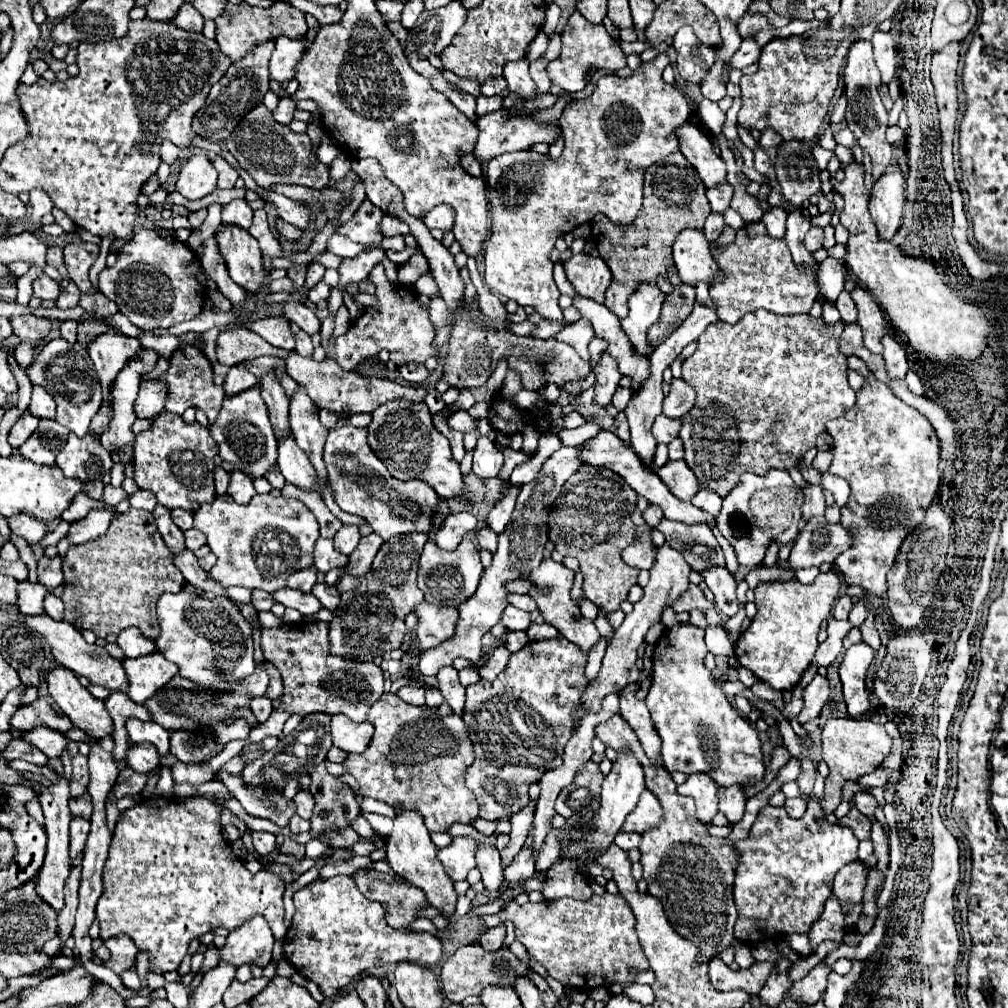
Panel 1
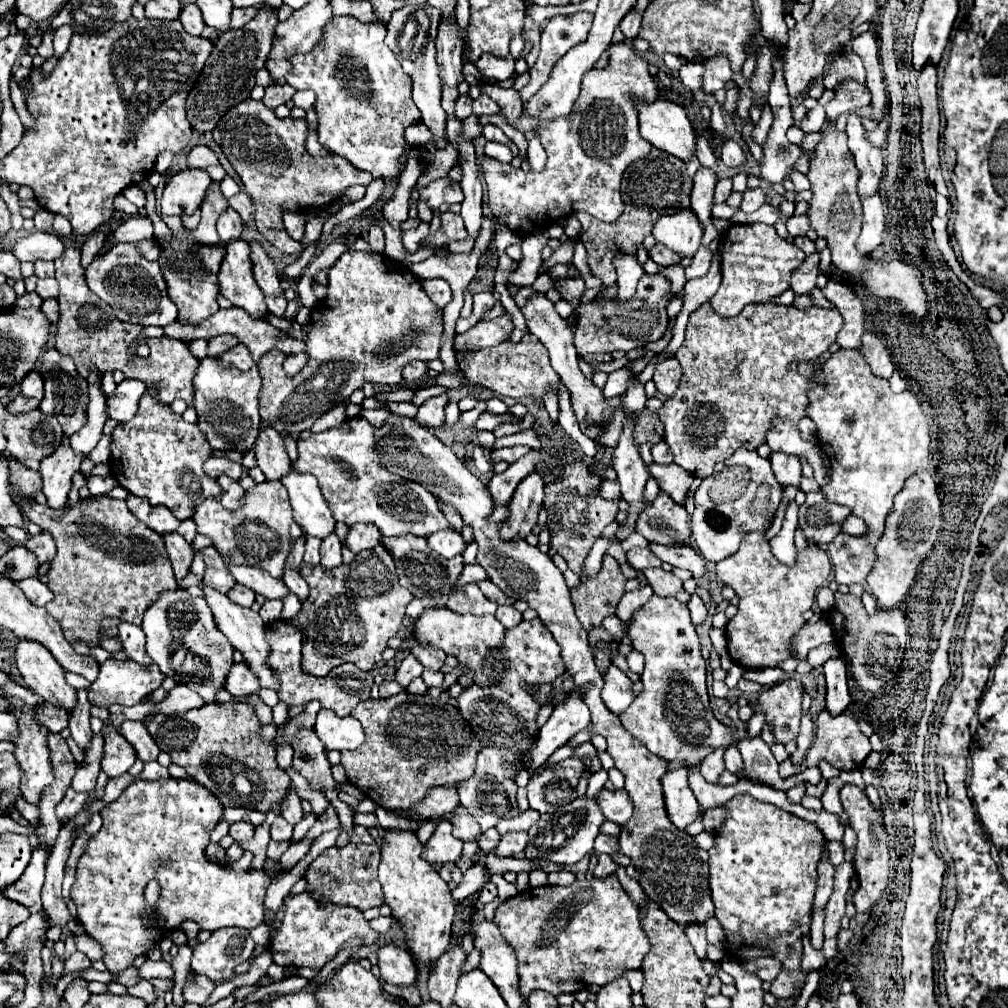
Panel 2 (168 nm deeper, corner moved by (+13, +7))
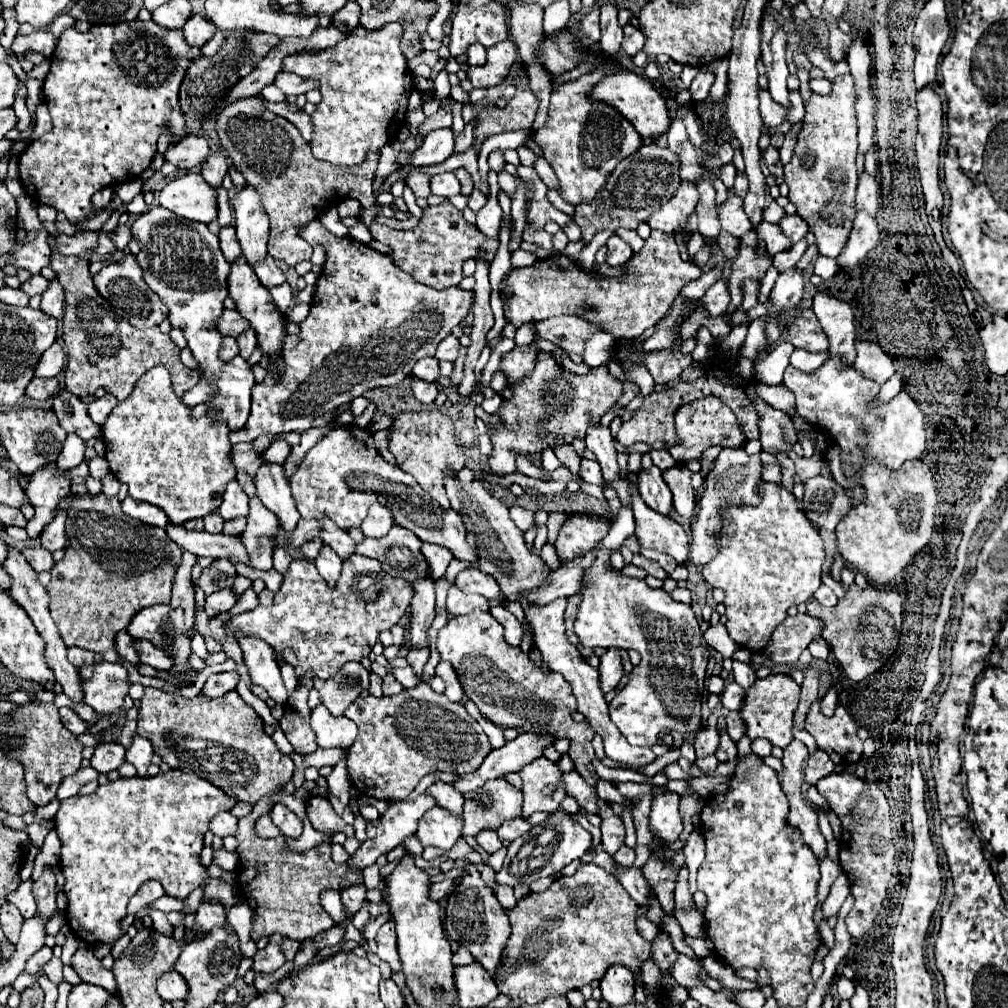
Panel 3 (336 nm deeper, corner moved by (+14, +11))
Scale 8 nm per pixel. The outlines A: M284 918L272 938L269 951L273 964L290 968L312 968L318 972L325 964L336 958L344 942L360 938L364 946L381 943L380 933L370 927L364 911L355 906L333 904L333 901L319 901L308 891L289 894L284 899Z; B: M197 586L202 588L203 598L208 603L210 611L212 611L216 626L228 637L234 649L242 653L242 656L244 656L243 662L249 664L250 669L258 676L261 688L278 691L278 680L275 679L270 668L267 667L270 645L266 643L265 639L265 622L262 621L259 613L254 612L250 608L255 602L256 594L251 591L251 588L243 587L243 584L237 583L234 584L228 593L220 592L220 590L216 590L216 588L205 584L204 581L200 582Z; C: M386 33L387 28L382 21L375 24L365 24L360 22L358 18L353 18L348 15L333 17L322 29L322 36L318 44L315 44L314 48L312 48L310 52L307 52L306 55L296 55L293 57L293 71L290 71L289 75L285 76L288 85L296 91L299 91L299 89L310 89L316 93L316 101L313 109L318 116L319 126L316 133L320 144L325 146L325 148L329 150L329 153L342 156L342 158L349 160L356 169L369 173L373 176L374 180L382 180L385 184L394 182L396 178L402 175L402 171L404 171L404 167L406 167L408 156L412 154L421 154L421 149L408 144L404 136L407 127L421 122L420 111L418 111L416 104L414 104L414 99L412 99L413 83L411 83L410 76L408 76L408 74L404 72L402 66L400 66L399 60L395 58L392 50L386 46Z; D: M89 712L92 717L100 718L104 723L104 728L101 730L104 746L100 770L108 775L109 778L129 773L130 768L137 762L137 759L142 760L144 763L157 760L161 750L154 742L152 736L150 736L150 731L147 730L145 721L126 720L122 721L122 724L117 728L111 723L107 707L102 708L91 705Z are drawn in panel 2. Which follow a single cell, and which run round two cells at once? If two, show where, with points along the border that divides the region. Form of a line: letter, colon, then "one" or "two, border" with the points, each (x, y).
A: one
B: two, border (227, 593), (236, 603), (249, 607)
C: one
D: two, border (118, 728), (121, 735), (133, 748), (137, 758)

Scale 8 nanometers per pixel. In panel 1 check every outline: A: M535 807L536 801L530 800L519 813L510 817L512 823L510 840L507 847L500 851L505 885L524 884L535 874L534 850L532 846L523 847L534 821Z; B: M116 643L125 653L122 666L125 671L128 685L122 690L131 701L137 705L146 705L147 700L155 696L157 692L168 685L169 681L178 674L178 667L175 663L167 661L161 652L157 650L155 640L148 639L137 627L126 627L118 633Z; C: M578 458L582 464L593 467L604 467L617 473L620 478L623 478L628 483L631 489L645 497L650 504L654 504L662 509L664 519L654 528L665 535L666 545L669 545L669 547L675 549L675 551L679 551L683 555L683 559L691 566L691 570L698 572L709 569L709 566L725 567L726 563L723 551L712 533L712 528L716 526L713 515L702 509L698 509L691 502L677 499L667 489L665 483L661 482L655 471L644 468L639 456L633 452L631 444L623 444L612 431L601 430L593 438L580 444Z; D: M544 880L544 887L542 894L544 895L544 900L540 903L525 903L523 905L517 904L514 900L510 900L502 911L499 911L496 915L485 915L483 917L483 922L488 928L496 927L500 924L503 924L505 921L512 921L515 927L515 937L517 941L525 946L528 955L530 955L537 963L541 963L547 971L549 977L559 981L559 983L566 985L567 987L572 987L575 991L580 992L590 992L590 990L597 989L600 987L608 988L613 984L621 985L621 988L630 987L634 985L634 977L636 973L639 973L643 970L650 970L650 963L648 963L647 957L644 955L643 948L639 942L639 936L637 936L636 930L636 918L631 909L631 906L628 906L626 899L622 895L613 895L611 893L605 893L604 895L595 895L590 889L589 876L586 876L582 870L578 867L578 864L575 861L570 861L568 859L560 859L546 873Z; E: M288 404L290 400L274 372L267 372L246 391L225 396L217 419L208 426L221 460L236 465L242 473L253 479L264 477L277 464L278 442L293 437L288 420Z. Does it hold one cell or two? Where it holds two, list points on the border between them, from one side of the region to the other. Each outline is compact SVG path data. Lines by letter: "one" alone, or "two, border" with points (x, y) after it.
A: two, border (523, 847), (512, 858), (504, 867)
B: two, border (156, 649), (151, 654), (125, 658)
C: two, border (664, 518), (679, 520), (688, 524), (704, 522), (711, 528)
D: two, border (593, 893), (584, 900), (575, 899), (570, 896), (563, 896), (552, 900), (545, 899)
E: two, border (258, 381), (261, 387), (261, 398), (267, 409), (268, 421), (277, 442)

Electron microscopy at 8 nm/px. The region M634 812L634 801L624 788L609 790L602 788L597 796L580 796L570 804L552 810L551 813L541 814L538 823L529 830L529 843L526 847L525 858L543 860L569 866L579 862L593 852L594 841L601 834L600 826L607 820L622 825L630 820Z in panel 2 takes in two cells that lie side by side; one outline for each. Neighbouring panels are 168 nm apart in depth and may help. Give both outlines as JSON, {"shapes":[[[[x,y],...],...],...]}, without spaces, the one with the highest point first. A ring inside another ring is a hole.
{"shapes":[[[[602,788],[597,795],[598,805],[605,813],[606,820],[622,825],[630,820],[634,812],[634,801],[630,798],[628,791],[624,788],[609,790]]],[[[580,796],[570,804],[552,810],[551,813],[541,814],[538,823],[529,830],[529,843],[526,847],[525,858],[543,860],[569,866],[579,862],[593,852],[594,841],[601,834],[600,826],[606,823],[605,813],[598,805],[597,796]]]]}

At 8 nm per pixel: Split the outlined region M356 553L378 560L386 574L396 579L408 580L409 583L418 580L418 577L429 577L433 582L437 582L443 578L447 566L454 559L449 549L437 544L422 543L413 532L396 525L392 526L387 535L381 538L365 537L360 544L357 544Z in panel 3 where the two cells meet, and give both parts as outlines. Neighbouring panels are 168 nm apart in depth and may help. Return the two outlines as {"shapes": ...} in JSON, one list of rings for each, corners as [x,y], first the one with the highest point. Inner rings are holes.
{"shapes":[[[[394,525],[386,536],[376,539],[365,537],[357,544],[356,553],[378,560],[386,574],[411,583],[418,577],[428,577],[426,562],[421,555],[421,543],[413,532]]],[[[421,543],[421,555],[426,562],[428,577],[433,582],[443,578],[447,566],[454,559],[449,549],[429,543]]]]}

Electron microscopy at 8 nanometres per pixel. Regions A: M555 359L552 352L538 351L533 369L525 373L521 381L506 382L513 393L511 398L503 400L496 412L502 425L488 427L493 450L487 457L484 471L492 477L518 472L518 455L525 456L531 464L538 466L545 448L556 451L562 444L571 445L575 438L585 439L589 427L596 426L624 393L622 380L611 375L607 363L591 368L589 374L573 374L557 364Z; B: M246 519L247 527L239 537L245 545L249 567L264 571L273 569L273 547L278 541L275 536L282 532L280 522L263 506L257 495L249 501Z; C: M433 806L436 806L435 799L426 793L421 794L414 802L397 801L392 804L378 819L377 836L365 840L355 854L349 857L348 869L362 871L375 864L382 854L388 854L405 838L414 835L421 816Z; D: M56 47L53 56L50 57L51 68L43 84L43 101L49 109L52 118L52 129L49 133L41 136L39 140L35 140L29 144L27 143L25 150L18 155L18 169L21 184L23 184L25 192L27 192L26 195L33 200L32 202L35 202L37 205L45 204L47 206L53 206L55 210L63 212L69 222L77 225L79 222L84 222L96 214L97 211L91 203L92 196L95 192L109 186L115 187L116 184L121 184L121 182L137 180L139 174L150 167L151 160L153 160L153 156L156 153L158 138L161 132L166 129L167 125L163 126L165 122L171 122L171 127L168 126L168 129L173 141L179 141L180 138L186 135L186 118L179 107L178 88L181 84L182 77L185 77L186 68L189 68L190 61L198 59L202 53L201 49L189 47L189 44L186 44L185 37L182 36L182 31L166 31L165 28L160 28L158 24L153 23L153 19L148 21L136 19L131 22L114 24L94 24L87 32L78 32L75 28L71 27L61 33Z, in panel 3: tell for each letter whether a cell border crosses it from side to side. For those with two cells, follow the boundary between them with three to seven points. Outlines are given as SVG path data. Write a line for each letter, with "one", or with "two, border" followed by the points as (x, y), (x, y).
A: one
B: one
C: one
D: one

